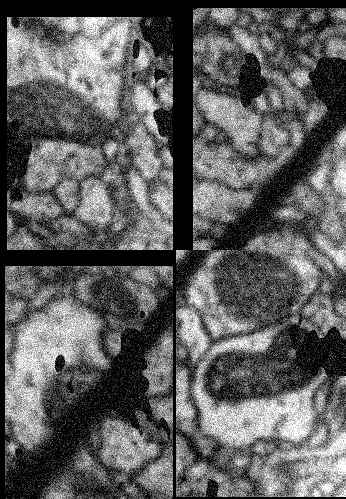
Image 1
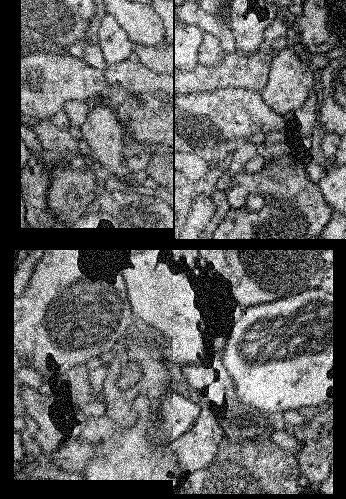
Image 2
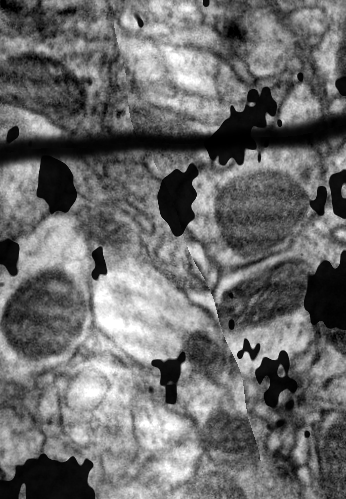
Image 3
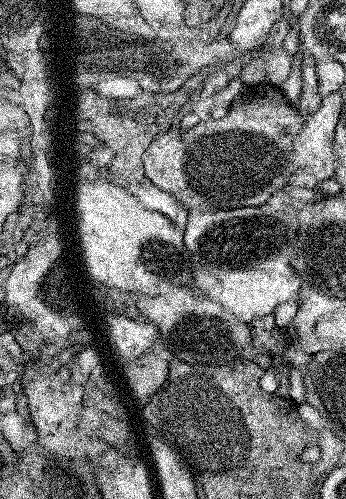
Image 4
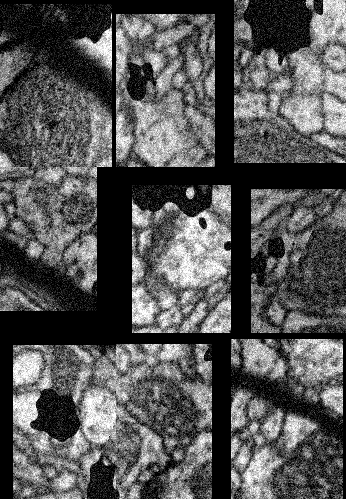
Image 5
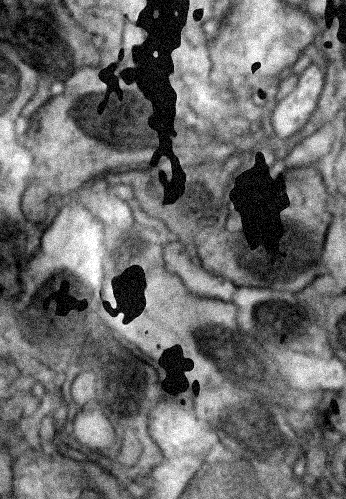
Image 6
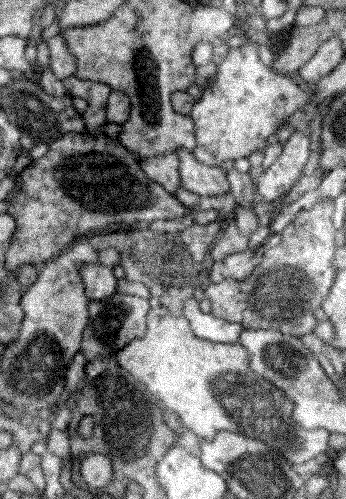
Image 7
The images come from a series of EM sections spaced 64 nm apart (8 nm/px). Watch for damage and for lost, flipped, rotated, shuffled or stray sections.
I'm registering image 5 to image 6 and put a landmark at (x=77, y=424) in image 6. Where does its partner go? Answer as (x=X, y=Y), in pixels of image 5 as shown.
(x=208, y=82)

